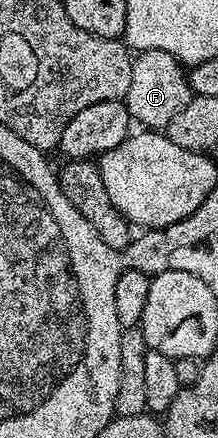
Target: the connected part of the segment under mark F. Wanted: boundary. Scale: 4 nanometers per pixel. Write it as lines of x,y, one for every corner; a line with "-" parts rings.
146,50
133,59
130,90
123,101
137,125
148,130
164,130
170,118
192,101
193,95
185,65
176,60
174,54
166,54
166,50

